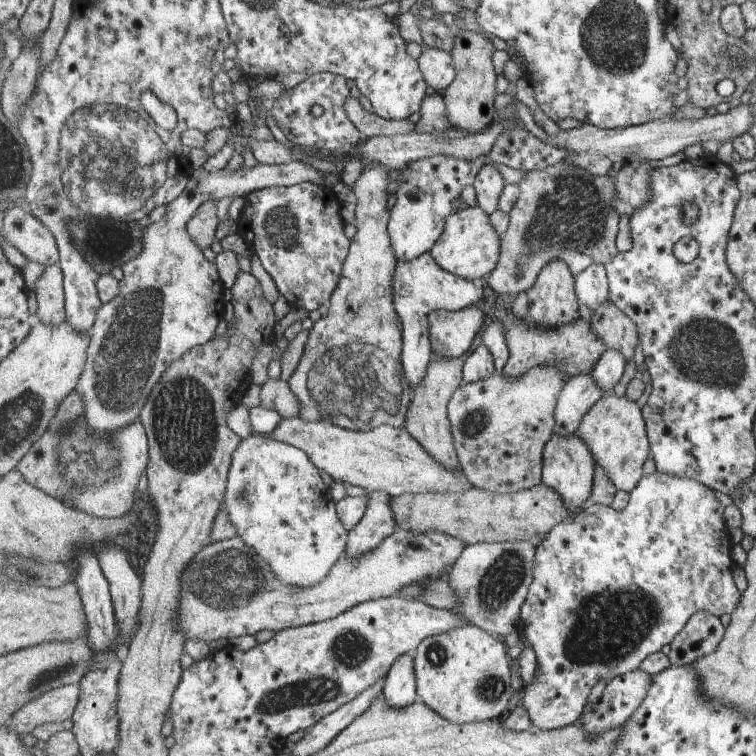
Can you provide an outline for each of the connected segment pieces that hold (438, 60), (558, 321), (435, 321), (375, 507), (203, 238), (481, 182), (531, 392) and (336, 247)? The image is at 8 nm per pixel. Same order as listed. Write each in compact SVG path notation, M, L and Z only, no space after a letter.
M423 44L423 51L418 58L423 76L428 85L437 92L444 92L457 78L454 58L450 52L440 48L431 48Z
M555 259L543 267L536 283L529 290L517 294L512 306L512 316L523 319L531 326L556 329L579 318L579 303L576 276L572 268L563 259Z
M473 305L460 311L430 312L428 319L434 352L457 358L473 346L473 340L483 328L485 312L481 305Z
M387 491L370 494L370 502L363 520L350 532L346 552L357 558L373 551L397 529L392 496Z
M219 199L206 200L197 211L197 214L190 220L189 232L202 249L211 246L215 242L217 224L219 224L217 206L219 206Z
M487 164L477 175L474 188L477 194L477 204L493 215L499 209L500 198L506 187L501 171L494 165Z
M541 365L519 378L496 372L476 383L464 383L454 392L448 406L448 415L454 432L454 443L459 452L460 466L467 478L478 489L494 493L518 493L542 482L544 451L556 427L556 406L570 379L555 365Z
M313 183L275 185L247 196L239 233L259 256L291 308L301 306L312 312L328 305L341 282L352 243L345 234L342 205L332 190Z

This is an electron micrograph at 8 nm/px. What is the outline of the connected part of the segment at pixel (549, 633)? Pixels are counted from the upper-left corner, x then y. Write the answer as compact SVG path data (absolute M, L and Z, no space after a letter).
M656 470L651 475L643 476L638 487L630 492L630 501L624 511L616 511L612 506L590 502L575 515L575 518L559 523L551 529L547 538L537 546L534 558L534 582L531 583L529 595L522 606L520 618L520 637L532 644L538 658L536 680L521 691L523 705L530 712L533 725L543 730L553 730L577 722L587 706L589 692L599 684L599 680L604 680L608 684L618 676L639 669L648 656L659 652L663 646L670 645L696 612L707 611L718 617L721 614L729 614L737 606L737 600L740 599L739 592L733 586L729 572L729 544L723 534L721 512L723 508L717 504L713 492L707 485L695 479L676 477Z

